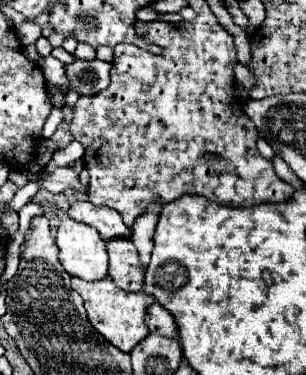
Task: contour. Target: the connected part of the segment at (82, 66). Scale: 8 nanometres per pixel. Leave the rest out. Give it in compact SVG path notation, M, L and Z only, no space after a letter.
M74 60L74 64L66 66L66 74L72 90L76 90L80 96L98 94L110 84L110 64L102 60Z

